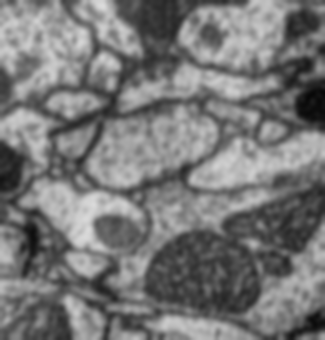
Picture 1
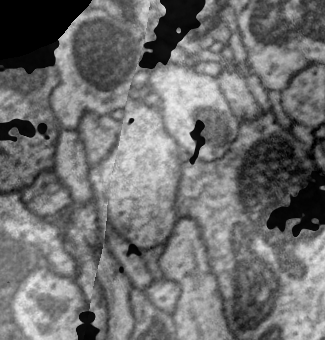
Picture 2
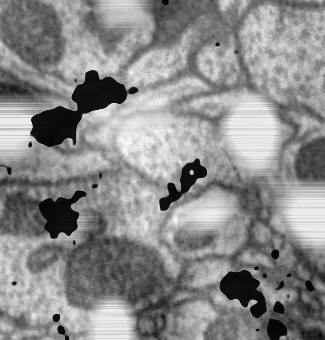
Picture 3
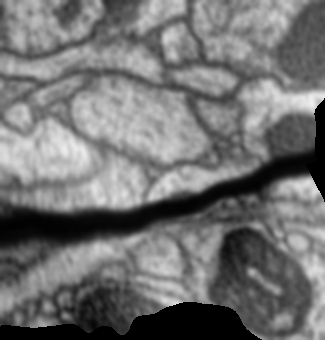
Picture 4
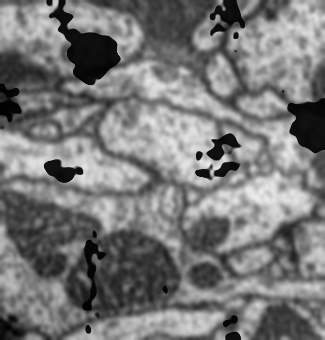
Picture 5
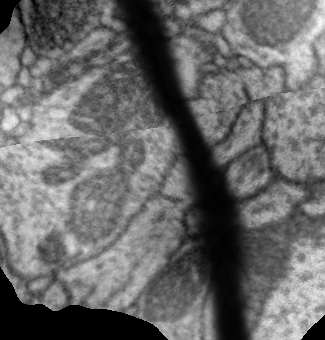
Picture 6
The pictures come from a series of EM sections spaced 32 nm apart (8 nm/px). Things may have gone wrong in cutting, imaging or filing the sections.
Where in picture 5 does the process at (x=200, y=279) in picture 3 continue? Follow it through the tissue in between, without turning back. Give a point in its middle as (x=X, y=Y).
(x=253, y=260)

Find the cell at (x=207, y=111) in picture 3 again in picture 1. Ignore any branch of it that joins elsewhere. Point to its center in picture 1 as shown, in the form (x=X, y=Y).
(x=73, y=104)

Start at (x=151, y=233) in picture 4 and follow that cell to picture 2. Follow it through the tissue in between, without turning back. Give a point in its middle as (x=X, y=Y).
(x=304, y=134)

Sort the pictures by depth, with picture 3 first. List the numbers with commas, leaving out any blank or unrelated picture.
3, 6, 2, 4, 1, 5

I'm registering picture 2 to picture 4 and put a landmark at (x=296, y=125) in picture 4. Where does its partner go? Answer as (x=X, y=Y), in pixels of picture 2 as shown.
(x=87, y=63)

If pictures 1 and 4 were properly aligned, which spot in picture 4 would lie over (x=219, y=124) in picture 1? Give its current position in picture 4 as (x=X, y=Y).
(x=67, y=100)

